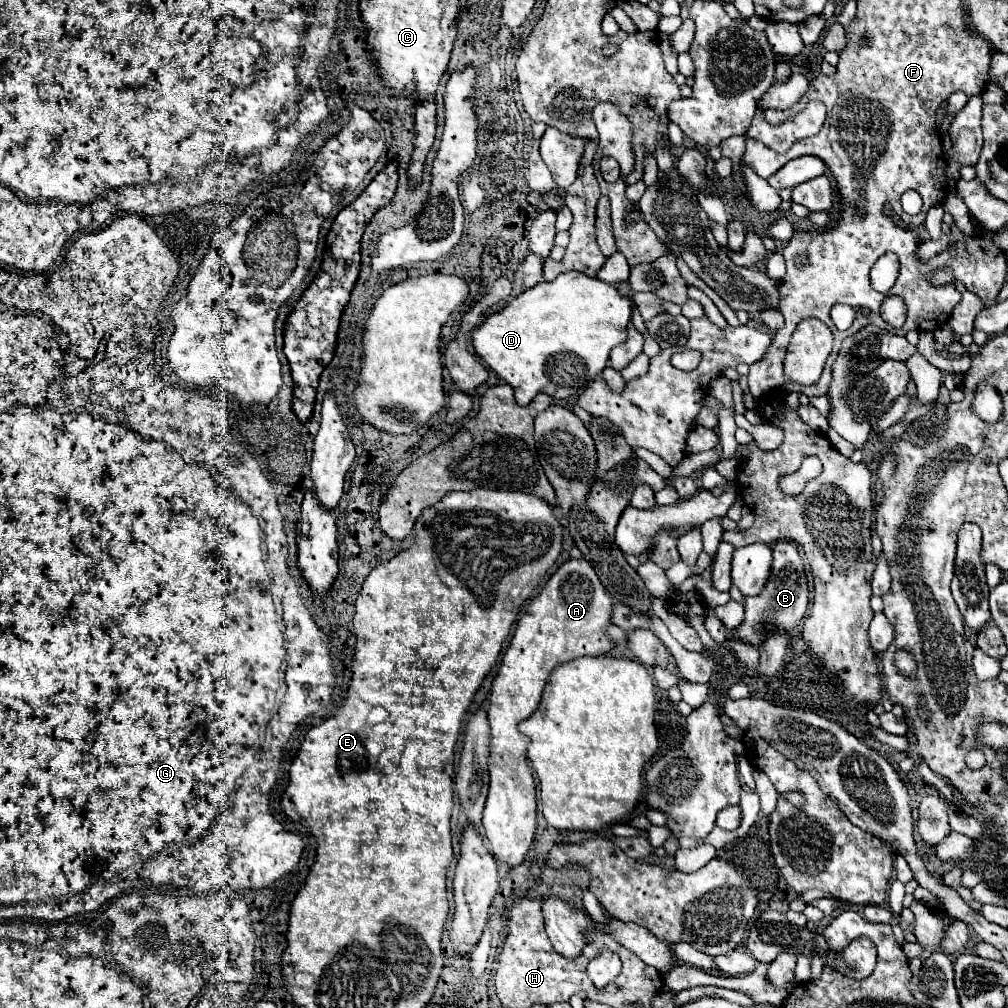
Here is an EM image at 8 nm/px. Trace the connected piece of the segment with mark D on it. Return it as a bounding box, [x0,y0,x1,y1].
[472,272,632,406]

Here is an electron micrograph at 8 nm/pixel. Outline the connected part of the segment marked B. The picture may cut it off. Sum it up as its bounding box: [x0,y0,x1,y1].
[728,542,808,646]

